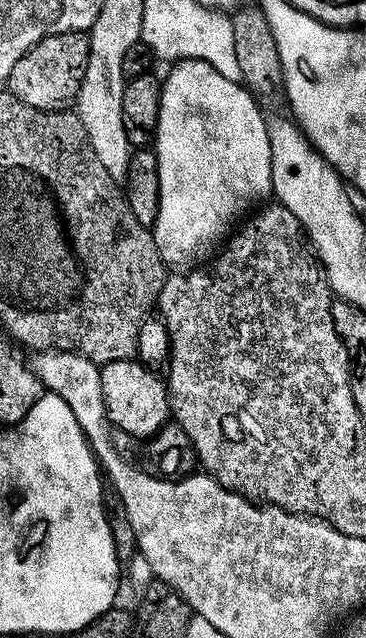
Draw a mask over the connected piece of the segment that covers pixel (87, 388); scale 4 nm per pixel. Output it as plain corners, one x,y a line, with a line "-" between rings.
38,351
34,358
33,369
36,376
42,380
44,389
65,400
76,416
77,424
81,426
87,443
90,444
95,461
101,466
106,465
107,456
110,457
111,454
109,447
111,425
105,412
104,396
100,394
100,380
96,376
95,363
75,351

